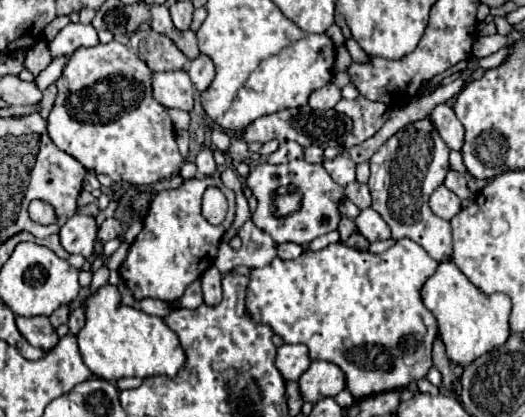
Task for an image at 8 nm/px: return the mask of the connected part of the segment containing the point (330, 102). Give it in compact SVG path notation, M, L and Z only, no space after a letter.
M330 82L330 84L326 84L324 88L312 92L308 104L310 104L314 110L328 110L328 108L334 108L340 98L342 98L342 96L340 96L340 88Z

